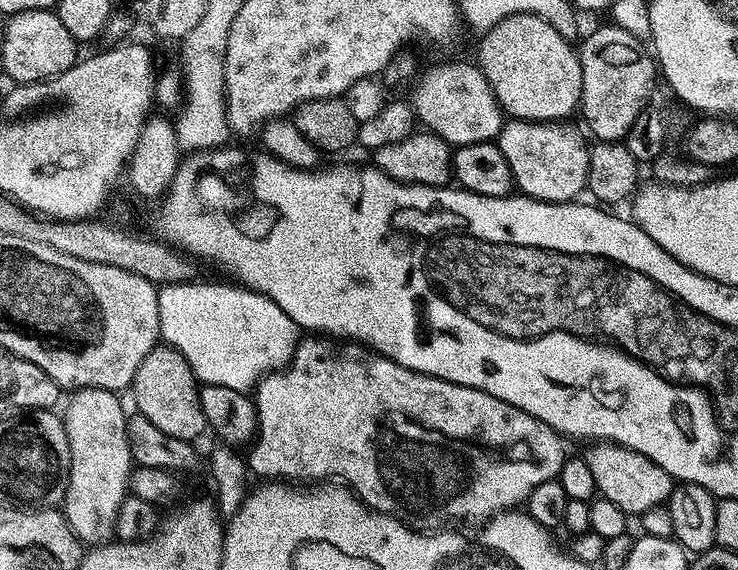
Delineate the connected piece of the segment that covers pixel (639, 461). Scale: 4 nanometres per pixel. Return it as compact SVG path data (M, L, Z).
M592 442L582 452L586 466L594 474L597 493L603 499L614 502L618 510L627 512L629 517L639 517L640 513L659 508L668 500L674 489L674 481L658 462L646 458L646 454L638 454L621 444L611 442Z

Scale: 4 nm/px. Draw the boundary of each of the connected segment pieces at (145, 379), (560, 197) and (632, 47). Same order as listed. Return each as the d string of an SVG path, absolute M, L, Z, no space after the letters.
M160 342L142 358L142 366L134 374L130 385L130 393L136 399L135 411L139 415L150 418L162 434L170 434L170 438L196 442L206 432L206 421L202 402L200 401L201 385L192 372L190 362L176 348Z
M509 119L500 129L498 143L506 162L510 162L512 179L515 187L523 195L534 200L549 200L551 204L572 202L581 191L585 191L588 183L588 150L589 141L584 141L585 133L575 128L572 122L533 122L530 120Z
M609 26L583 37L578 55L582 66L582 94L579 111L584 111L587 131L596 135L600 142L620 142L627 137L634 118L649 107L652 91L658 84L658 65L651 55L643 52L635 37L626 30Z

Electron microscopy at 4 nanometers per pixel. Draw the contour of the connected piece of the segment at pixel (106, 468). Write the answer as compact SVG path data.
M78 388L71 393L62 411L66 438L70 442L70 478L62 501L62 511L74 534L88 546L99 546L113 539L116 530L116 511L128 492L128 475L134 461L128 445L128 416L120 405L120 396L101 388Z

